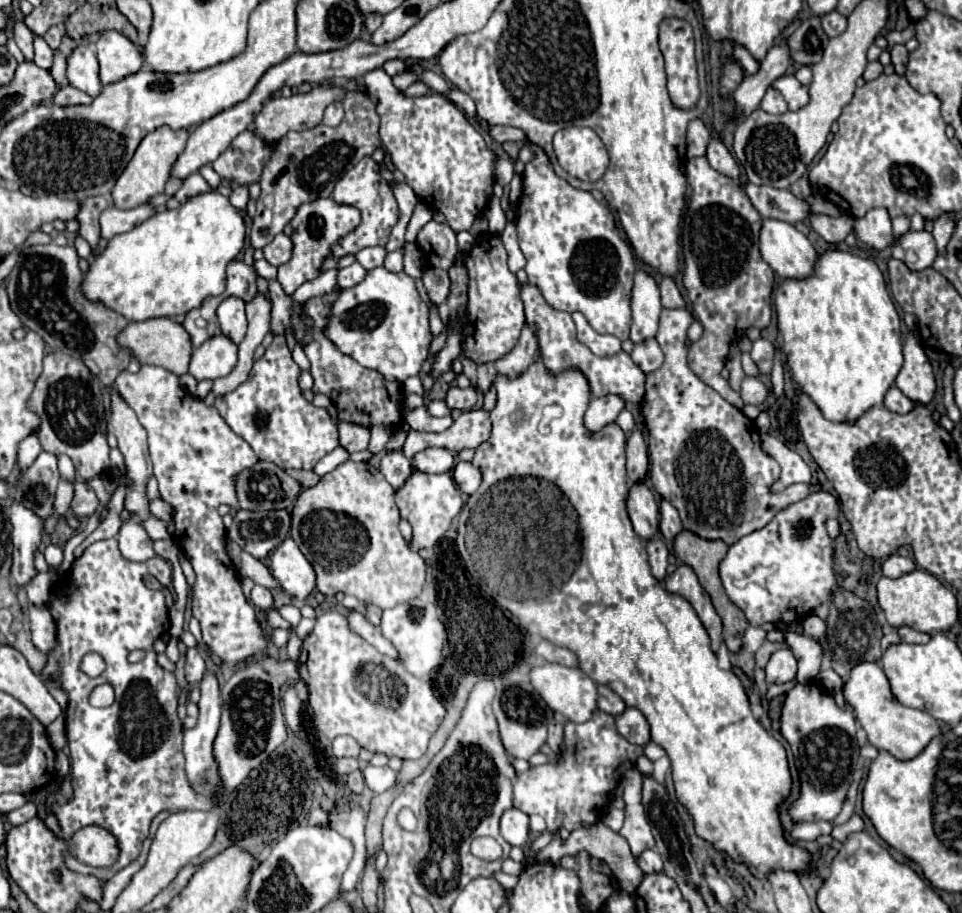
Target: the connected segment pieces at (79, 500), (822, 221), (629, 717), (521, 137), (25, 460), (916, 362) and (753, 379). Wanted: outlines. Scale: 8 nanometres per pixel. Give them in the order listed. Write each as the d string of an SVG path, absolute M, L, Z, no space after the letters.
M78 480L74 484L74 500L72 500L72 506L70 506L72 512L80 518L90 518L96 512L98 506L100 506L98 498L96 498L94 490L90 488L90 484Z
M810 214L808 222L830 244L842 242L852 232L854 226L854 218L846 214L842 214L840 218L828 218L826 214Z
M626 708L622 714L614 716L616 730L620 736L624 736L628 742L644 746L650 740L650 728L644 718L644 714L636 708Z
M492 126L492 128L486 128L486 132L490 134L492 140L496 140L500 144L504 144L504 142L528 142L526 134L514 126Z
M36 432L28 434L20 442L20 446L18 446L18 470L20 470L20 476L32 466L32 462L36 462L40 452L42 452L42 446L40 446L40 440L38 440Z
M910 330L904 338L904 366L896 376L896 386L916 404L928 404L936 390L932 366Z
M746 376L742 380L740 396L742 396L744 404L756 404L756 406L760 406L766 400L766 396L768 396L768 388L760 382L758 376Z

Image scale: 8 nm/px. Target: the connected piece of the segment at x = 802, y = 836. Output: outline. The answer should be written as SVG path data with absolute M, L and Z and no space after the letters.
M800 822L800 824L794 824L794 828L790 830L790 836L794 840L812 842L820 834L830 834L830 830L832 830L830 822Z

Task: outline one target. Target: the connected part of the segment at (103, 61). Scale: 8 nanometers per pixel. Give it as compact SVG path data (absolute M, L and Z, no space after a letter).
M116 30L102 32L100 40L96 42L96 52L100 62L100 82L104 86L126 78L144 66L138 46Z

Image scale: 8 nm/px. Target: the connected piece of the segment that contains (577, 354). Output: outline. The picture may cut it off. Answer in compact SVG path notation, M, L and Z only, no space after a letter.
M530 282L520 284L520 296L524 302L526 324L532 326L532 330L536 330L540 360L544 362L546 370L552 376L562 374L564 370L580 370L586 376L586 380L590 384L590 394L594 398L602 398L606 394L616 394L624 402L630 402L630 404L642 402L646 374L632 362L630 354L620 352L620 354L614 354L612 358L600 358L600 356L592 354L582 342L578 342L572 316L568 312L548 306L548 302L544 302L544 296L540 294L540 290L536 286L532 286Z

